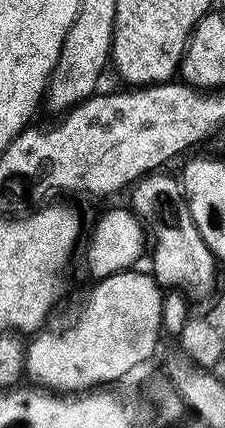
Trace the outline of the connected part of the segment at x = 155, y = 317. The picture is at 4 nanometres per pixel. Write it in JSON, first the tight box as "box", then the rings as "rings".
{"box":[23,271,165,395],"rings":[[[120,271],[109,275],[108,277],[98,278],[94,282],[95,286],[87,293],[87,298],[79,305],[79,314],[75,317],[75,322],[68,327],[67,330],[63,329],[51,329],[52,327],[44,328],[42,331],[34,334],[26,342],[25,352],[23,354],[23,368],[25,370],[26,380],[30,382],[32,386],[38,387],[44,391],[54,391],[59,395],[70,395],[72,393],[78,393],[86,390],[88,387],[98,386],[100,383],[111,383],[107,381],[119,381],[126,373],[131,373],[138,367],[142,361],[147,361],[155,353],[155,344],[158,343],[159,337],[161,338],[162,330],[162,303],[165,296],[164,290],[161,288],[158,281],[150,272],[147,273],[135,273],[136,271]]]}

